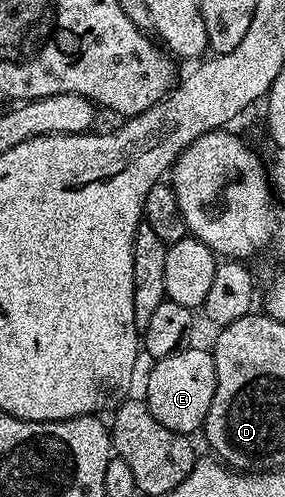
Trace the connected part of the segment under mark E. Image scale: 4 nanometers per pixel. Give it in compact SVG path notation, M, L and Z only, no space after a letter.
M182 347L166 357L156 358L152 362L153 370L145 381L143 400L149 406L151 415L176 433L193 435L200 430L207 419L207 411L211 411L211 403L215 399L217 376L215 375L215 359L208 348L188 349Z

